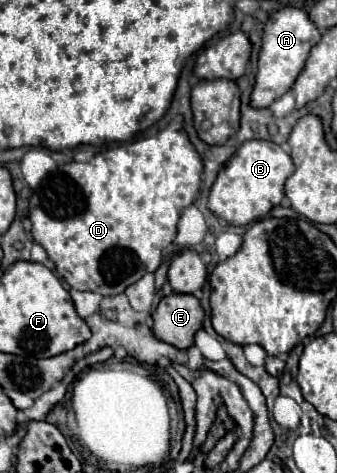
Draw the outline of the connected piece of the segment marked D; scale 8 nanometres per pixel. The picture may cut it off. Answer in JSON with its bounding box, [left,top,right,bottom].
[29,115,203,297]

